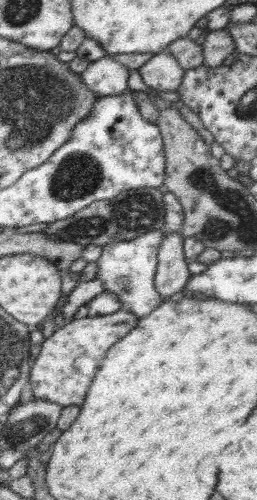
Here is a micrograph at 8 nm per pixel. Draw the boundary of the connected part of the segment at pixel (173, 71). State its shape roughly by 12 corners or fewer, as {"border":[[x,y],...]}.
{"border":[[154,54],[138,69],[150,88],[178,92],[186,71],[173,55]]}

